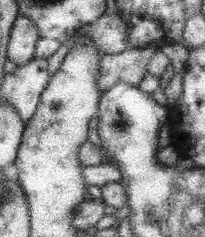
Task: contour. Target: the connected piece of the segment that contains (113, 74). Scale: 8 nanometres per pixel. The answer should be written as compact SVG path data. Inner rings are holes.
M147 46L143 48L125 49L115 54L105 54L99 57L99 77L97 86L104 91L111 88L117 81L136 87L139 81L145 77L146 68L151 56L155 55L159 48Z

